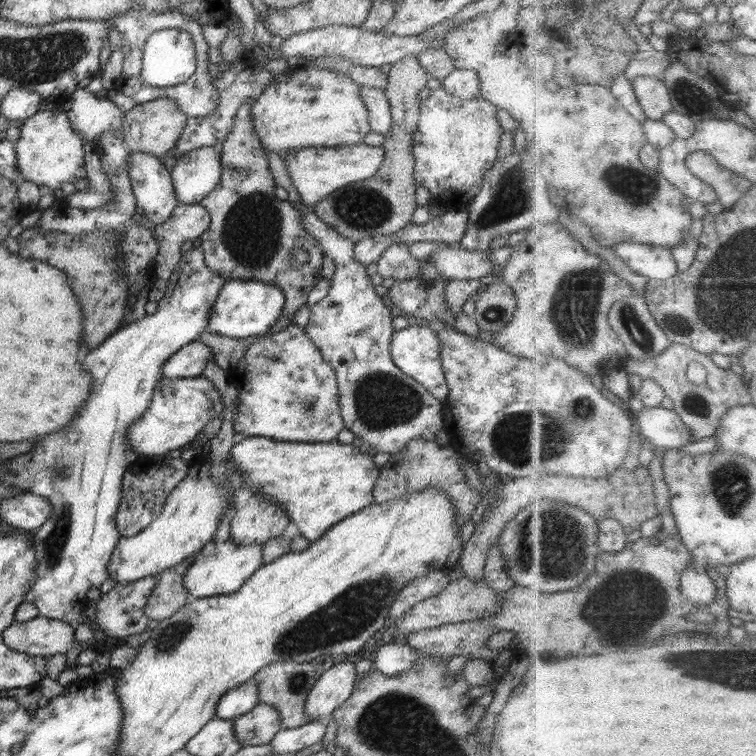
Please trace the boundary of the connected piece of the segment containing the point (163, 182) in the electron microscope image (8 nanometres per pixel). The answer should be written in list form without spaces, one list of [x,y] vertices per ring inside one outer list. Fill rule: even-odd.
[[[131,152],[127,160],[128,177],[131,189],[135,196],[138,211],[144,212],[144,216],[150,221],[150,226],[163,223],[179,204],[176,193],[174,192],[173,182],[170,172],[162,163],[159,156],[143,152]]]

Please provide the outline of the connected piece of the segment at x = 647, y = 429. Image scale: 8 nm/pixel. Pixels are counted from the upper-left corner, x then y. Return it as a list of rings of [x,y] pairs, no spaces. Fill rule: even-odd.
[[[645,407],[636,418],[638,430],[656,450],[665,452],[696,442],[690,427],[676,409]]]

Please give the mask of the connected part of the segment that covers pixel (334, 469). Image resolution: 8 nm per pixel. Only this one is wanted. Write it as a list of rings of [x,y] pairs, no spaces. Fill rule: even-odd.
[[[252,436],[239,438],[230,449],[229,456],[241,472],[242,487],[254,495],[264,495],[274,505],[284,508],[284,513],[298,526],[298,532],[309,541],[318,540],[333,524],[370,507],[374,502],[372,491],[380,466],[372,461],[368,453],[359,451],[358,442],[346,445],[336,440],[332,443],[286,443]]]

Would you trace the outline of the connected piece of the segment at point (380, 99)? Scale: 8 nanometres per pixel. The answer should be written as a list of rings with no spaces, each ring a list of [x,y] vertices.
[[[363,86],[359,88],[359,93],[368,109],[369,125],[372,130],[385,136],[391,127],[392,120],[389,100],[385,92],[379,88]]]

